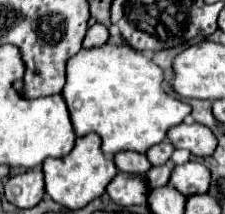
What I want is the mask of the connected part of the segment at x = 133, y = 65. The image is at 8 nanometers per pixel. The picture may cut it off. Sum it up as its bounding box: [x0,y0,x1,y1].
[62,43,190,157]

